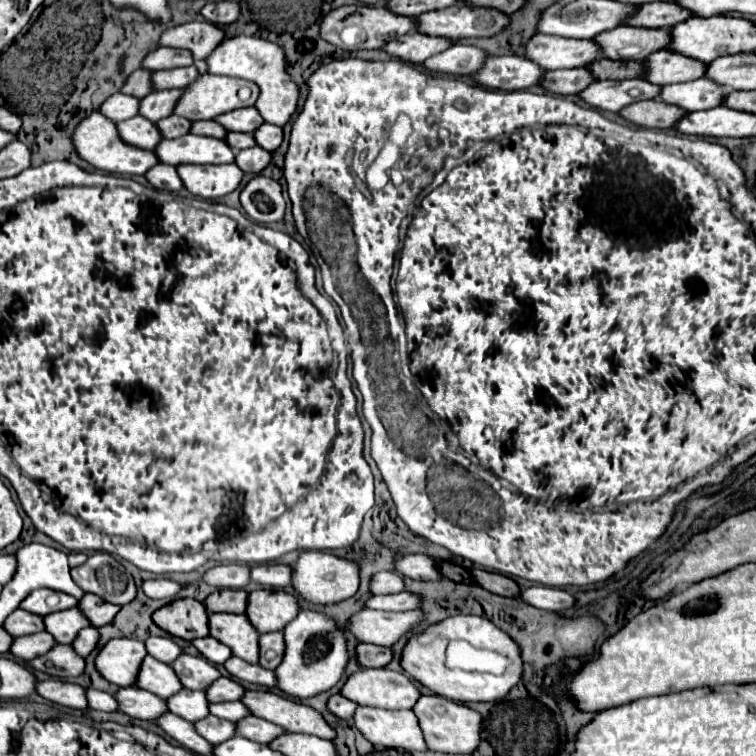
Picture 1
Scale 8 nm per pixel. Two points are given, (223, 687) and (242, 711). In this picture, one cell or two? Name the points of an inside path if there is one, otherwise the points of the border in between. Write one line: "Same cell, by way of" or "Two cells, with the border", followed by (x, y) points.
Two cells, with the border (211, 703), (242, 701)

